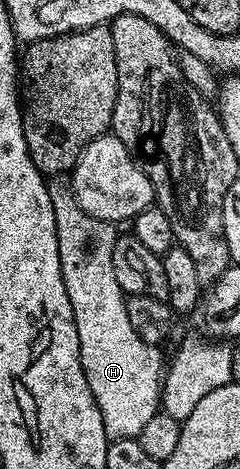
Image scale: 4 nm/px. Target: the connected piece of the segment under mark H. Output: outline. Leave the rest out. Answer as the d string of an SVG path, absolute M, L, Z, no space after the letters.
M61 180L48 183L51 204L55 208L55 228L59 236L59 260L63 272L63 284L67 288L67 296L71 300L71 312L75 316L75 328L79 332L79 356L83 364L83 372L87 376L87 384L91 388L91 396L95 396L95 404L99 404L99 412L103 416L105 434L111 440L119 438L136 438L143 428L159 412L157 401L161 398L161 354L157 346L149 346L136 335L135 329L127 318L125 302L127 295L119 288L119 280L115 280L115 268L111 268L111 252L119 230L114 223L100 222L93 218L75 200L72 189Z

